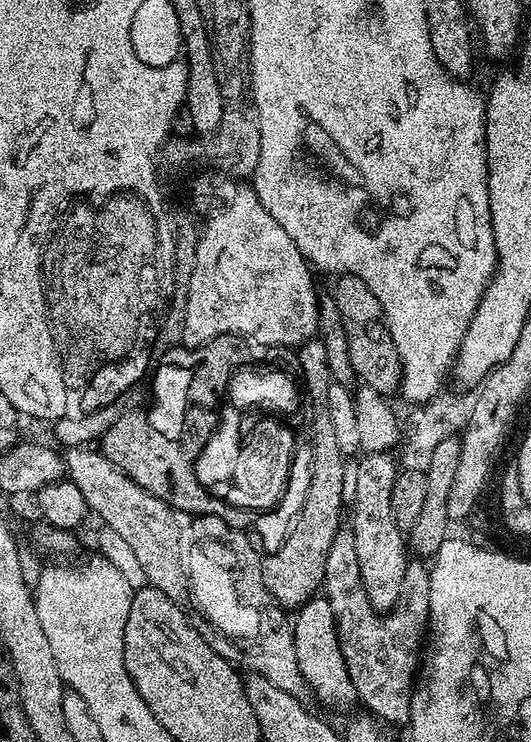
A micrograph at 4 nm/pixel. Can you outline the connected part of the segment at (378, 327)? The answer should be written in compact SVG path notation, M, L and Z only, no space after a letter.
M340 274L335 277L336 289L330 295L336 300L345 324L346 338L349 339L350 362L353 364L355 379L363 387L378 390L378 394L392 398L400 392L400 384L404 381L404 371L398 350L394 346L394 338L390 338L390 330L384 321L384 311L374 298L374 290L362 282L362 278Z

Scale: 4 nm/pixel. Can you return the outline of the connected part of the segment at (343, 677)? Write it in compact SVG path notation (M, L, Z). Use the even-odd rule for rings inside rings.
M313 598L298 610L294 620L294 646L298 654L298 666L304 675L309 689L324 704L332 708L348 708L357 703L354 682L346 670L346 662L342 658L340 636L336 632L334 610L326 598Z

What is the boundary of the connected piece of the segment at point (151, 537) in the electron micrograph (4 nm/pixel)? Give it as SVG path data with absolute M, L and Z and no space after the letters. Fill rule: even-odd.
M95 447L70 448L63 453L63 457L67 479L73 480L78 490L82 490L82 498L86 498L89 509L104 519L103 527L114 530L127 542L130 550L134 550L151 587L162 590L162 594L174 594L176 588L180 590L180 576L184 576L184 570L188 570L194 578L194 588L202 606L218 622L216 630L222 630L224 626L230 632L248 634L256 630L260 620L266 624L266 618L272 616L280 616L280 620L290 618L287 611L282 614L272 612L277 602L270 590L266 590L266 582L262 578L261 553L255 543L252 545L243 536L243 531L230 527L216 516L193 516L190 512L170 506L135 484ZM232 586L238 586L238 594L232 590Z

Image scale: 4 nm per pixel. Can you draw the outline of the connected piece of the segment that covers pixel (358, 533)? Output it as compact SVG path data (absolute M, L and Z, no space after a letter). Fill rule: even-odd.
M369 452L359 457L358 494L350 502L350 527L354 534L360 577L369 594L380 592L378 608L384 614L391 612L404 595L410 563L405 533L394 522L394 510L390 510L390 494L398 475L398 467L392 458L387 452Z

